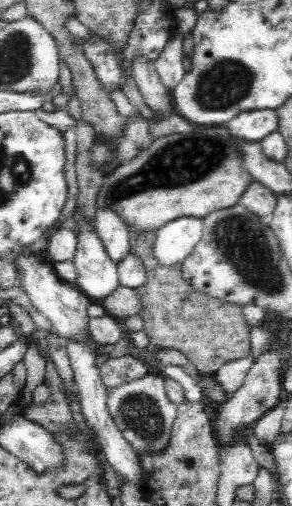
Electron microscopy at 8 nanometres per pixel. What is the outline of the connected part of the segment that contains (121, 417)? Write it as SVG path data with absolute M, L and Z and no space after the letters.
M147 373L132 385L123 385L109 391L107 402L110 415L124 438L133 446L134 451L159 453L169 443L169 433L177 415L176 405L169 402L164 388L163 374Z

